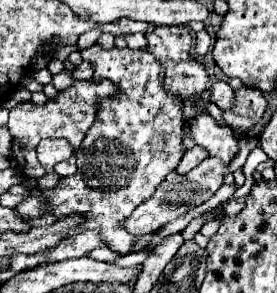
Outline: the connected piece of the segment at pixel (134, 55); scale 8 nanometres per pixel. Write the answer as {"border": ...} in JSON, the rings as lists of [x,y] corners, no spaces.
{"border":[[[97,44],[81,52],[83,60],[91,62],[93,66],[93,80],[111,80],[113,86],[117,88],[115,98],[103,98],[97,106],[97,118],[93,126],[87,130],[79,152],[77,152],[77,172],[73,176],[67,176],[59,180],[59,184],[53,190],[43,190],[41,198],[45,200],[45,208],[49,214],[55,216],[55,220],[67,218],[67,216],[81,216],[83,222],[67,232],[63,238],[73,238],[85,230],[99,230],[103,244],[113,250],[119,256],[125,256],[133,252],[133,246],[137,242],[135,236],[131,236],[125,228],[123,222],[133,214],[133,210],[145,202],[155,188],[163,182],[167,174],[171,174],[183,154],[183,102],[179,96],[163,90],[163,66],[155,60],[151,52],[145,50],[131,50],[131,48],[113,48],[113,50],[103,50]]]}

